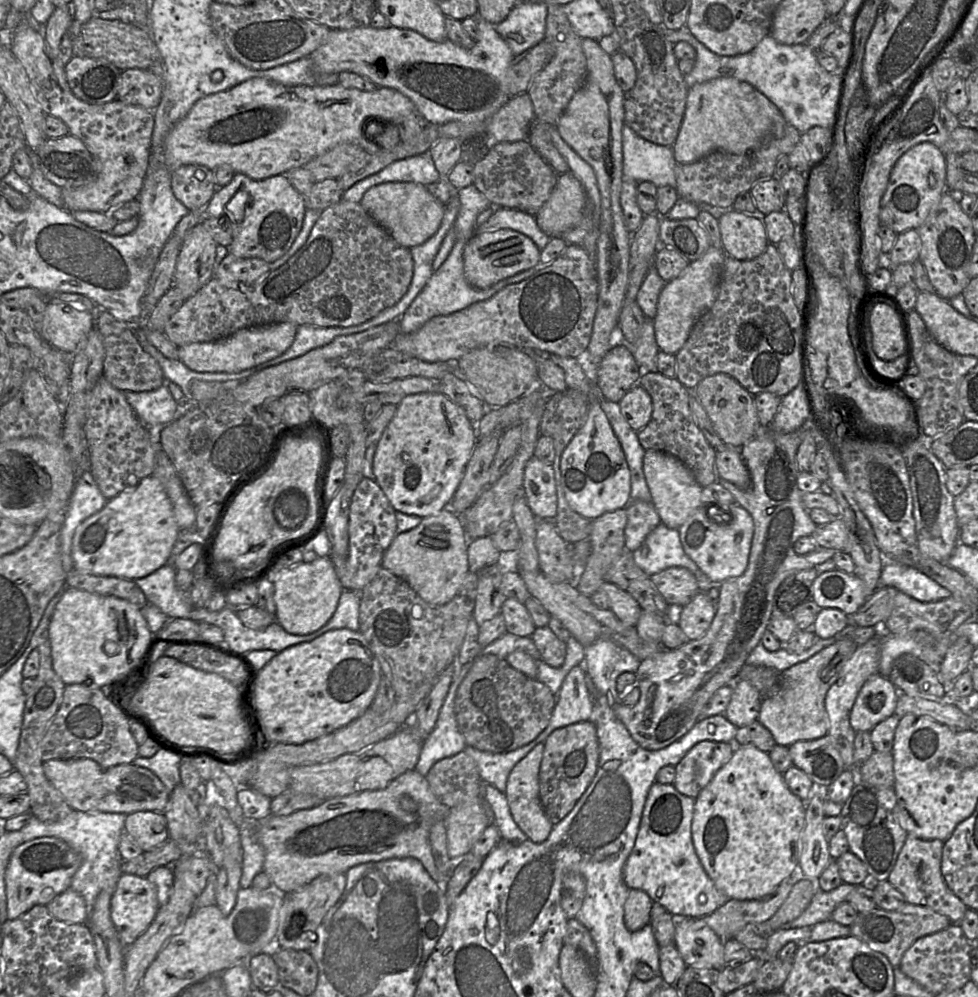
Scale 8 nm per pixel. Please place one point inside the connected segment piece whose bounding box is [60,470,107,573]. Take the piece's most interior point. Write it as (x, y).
(86, 499)

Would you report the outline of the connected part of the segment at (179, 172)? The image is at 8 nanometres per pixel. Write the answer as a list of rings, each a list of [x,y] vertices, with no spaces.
[[[187,164],[170,172],[171,189],[189,210],[203,210],[217,189],[213,170]]]

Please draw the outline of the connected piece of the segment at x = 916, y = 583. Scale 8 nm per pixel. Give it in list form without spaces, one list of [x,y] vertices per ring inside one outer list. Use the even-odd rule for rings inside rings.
[[[885,560],[880,585],[891,586],[920,602],[936,602],[949,598],[951,592],[914,567]]]

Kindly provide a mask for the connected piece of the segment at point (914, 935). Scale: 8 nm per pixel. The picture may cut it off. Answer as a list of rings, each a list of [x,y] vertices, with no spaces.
[[[907,903],[895,911],[886,911],[876,907],[867,912],[858,912],[856,919],[849,927],[851,936],[881,952],[895,968],[900,967],[903,954],[917,939],[944,930],[951,924],[947,916],[929,907]]]

